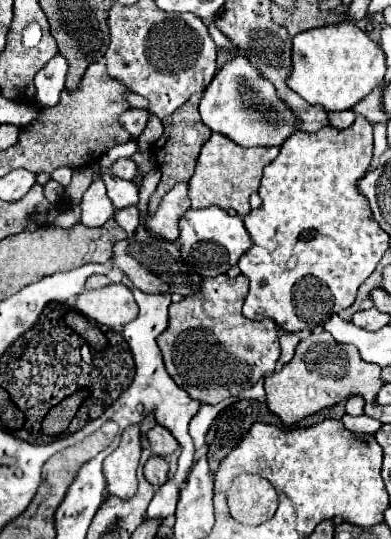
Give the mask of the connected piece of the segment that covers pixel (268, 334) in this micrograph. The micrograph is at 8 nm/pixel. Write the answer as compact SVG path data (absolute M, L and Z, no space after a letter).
M221 274L205 278L199 294L169 306L169 326L157 338L157 344L167 372L193 400L219 404L255 386L259 378L271 374L277 366L277 326L273 320L253 322L241 314L247 292L249 280L243 274L237 278Z

